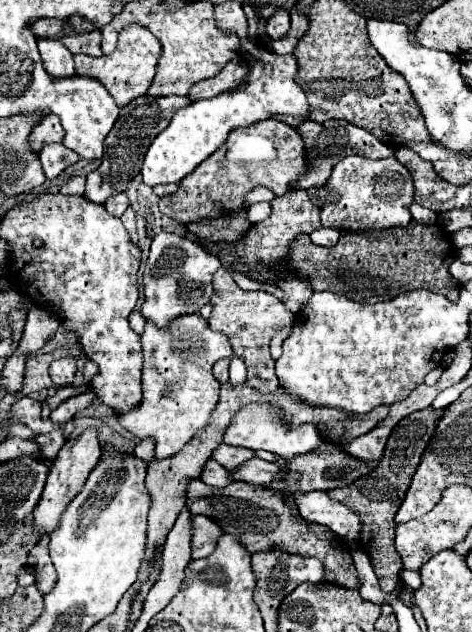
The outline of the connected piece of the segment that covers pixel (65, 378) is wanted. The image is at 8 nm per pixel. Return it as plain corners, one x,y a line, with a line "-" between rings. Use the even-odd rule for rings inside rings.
73,357
53,361
49,367
49,377
51,377
53,385
57,385
57,387
73,385
75,373
77,373
77,361

